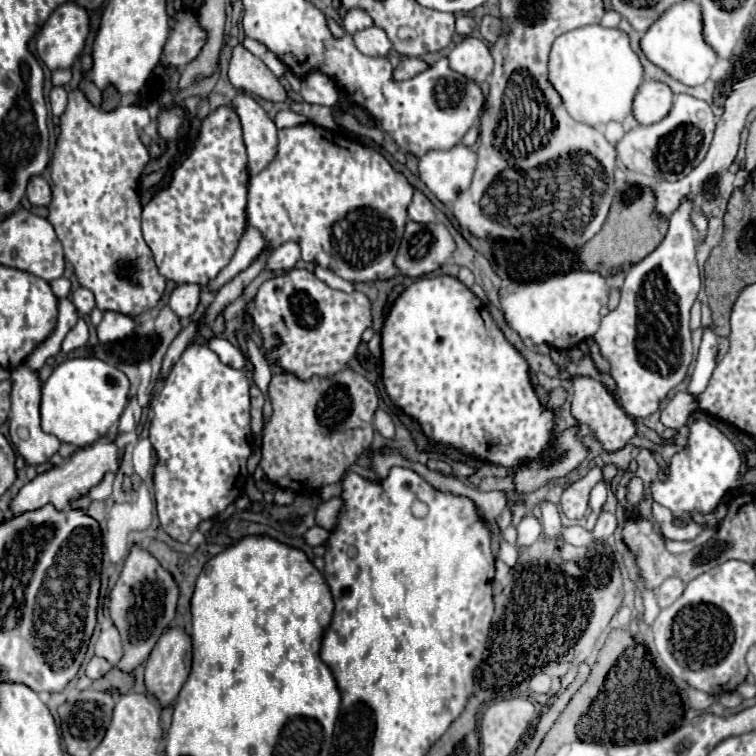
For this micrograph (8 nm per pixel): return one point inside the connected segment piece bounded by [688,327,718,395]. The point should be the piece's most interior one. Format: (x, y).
(706, 361)

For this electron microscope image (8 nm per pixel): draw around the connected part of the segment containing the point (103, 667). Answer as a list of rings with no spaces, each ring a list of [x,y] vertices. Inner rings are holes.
[[[92,657],[90,663],[86,665],[86,675],[90,679],[100,679],[104,673],[108,673],[112,669],[112,665],[108,661],[104,661],[102,657]]]

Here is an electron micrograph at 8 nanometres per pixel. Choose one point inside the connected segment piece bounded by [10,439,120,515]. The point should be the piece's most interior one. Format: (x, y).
(60, 485)

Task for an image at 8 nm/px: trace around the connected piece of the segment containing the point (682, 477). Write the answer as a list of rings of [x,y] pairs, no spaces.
[[[704,419],[688,421],[688,425],[690,425],[688,447],[672,457],[666,479],[650,483],[652,499],[668,507],[676,517],[684,517],[684,523],[690,523],[692,511],[704,513],[714,511],[730,487],[742,485],[740,479],[742,459],[732,441]]]

